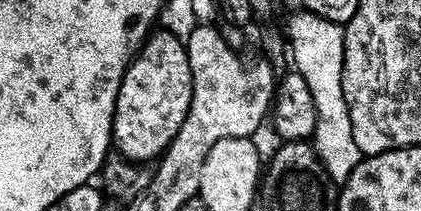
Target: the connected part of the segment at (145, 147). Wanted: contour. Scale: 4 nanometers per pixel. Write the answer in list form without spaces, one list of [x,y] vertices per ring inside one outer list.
[[[153,30],[144,46],[137,51],[132,64],[128,66],[122,85],[118,89],[116,108],[112,118],[112,143],[115,150],[137,163],[147,164],[152,161],[148,159],[159,160],[174,141],[174,137],[190,109],[191,100],[192,74],[185,40],[177,37],[173,31]]]

